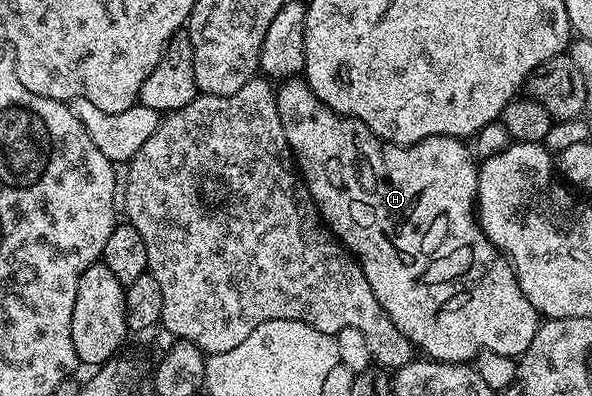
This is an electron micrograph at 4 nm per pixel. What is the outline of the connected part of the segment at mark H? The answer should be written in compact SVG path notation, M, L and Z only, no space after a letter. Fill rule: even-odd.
M298 75L283 80L277 86L274 98L280 115L280 123L284 127L284 135L288 139L288 147L294 155L295 166L302 180L306 182L310 198L314 200L314 206L318 208L318 213L330 228L331 233L346 246L361 265L380 307L384 307L392 323L396 323L396 327L414 344L415 350L431 361L453 361L455 363L473 362L483 351L515 359L521 357L528 343L532 343L532 335L536 335L540 315L536 307L528 303L524 291L520 291L520 283L516 279L509 259L498 252L498 248L486 238L484 231L478 225L476 202L479 162L471 146L457 137L429 137L415 145L391 145L381 141L364 123L353 119L343 119L337 113L332 112L311 91L308 82Z

